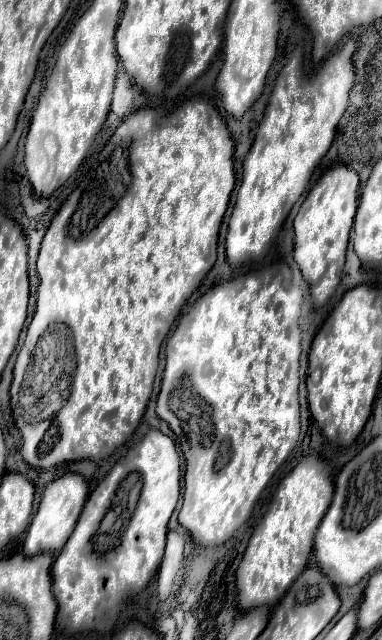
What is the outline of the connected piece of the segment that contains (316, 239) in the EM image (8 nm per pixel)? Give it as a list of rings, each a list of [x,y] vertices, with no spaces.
[[[335,165],[327,169],[319,181],[311,187],[305,197],[297,217],[295,217],[295,249],[293,259],[301,269],[303,279],[311,287],[311,297],[315,307],[321,307],[335,291],[345,265],[345,249],[349,241],[349,231],[353,227],[353,217],[357,211],[359,197],[359,175],[347,165]]]

